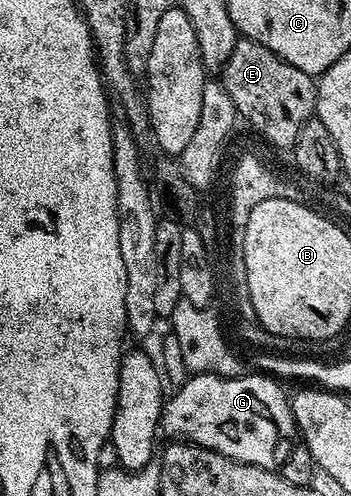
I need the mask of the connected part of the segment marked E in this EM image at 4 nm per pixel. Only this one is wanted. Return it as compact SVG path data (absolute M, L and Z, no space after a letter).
M241 37L230 52L218 80L230 92L237 115L244 118L265 138L282 149L291 151L298 140L298 132L316 113L316 82L313 75L294 68L270 48L254 40Z

